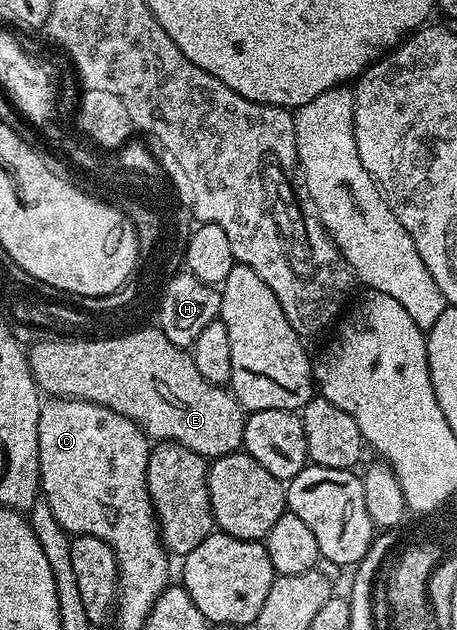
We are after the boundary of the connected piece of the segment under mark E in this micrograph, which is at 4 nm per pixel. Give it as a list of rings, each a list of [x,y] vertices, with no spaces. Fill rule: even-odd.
[[[164,333],[101,341],[48,340],[33,340],[26,349],[36,388],[45,394],[98,403],[139,425],[153,442],[176,441],[205,459],[230,455],[243,446],[244,406],[225,386],[202,379],[191,352],[170,343]]]

